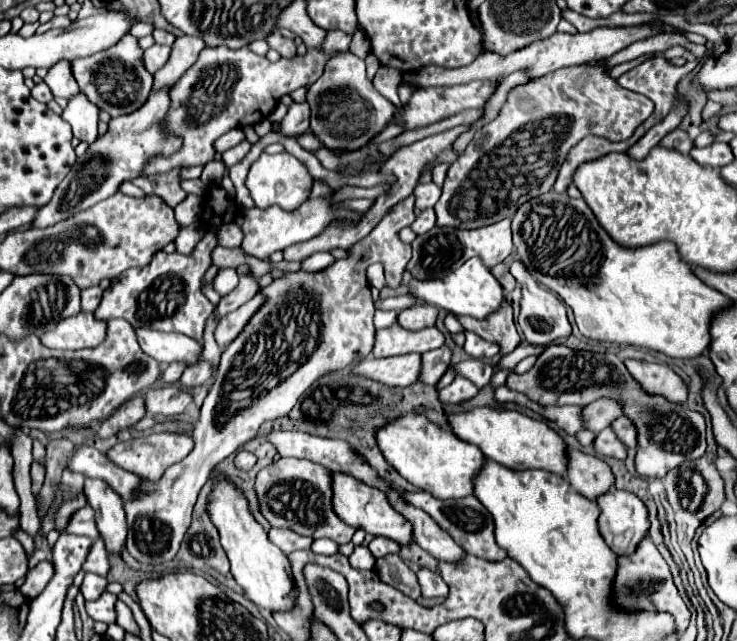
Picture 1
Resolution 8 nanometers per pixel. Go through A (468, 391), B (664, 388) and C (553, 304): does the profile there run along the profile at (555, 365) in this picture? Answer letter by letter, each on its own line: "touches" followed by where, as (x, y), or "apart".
A: apart
B: touches (649, 391)
C: touches (553, 343)

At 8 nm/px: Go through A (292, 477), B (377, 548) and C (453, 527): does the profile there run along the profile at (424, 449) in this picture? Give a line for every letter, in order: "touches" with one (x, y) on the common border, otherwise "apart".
A: apart
B: apart
C: touches (441, 498)

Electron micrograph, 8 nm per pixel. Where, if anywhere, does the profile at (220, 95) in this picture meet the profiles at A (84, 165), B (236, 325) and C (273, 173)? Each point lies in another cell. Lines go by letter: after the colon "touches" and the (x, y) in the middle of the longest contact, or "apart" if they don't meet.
A: touches (166, 132)
B: apart
C: apart

